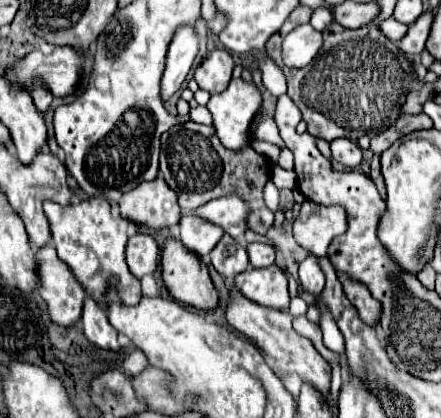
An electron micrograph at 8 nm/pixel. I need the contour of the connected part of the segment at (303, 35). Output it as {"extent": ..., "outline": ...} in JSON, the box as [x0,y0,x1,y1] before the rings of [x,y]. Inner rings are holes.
{"extent":[282,26,322,68],"outline":[[[298,26],[282,42],[282,60],[290,68],[304,68],[322,46],[322,34],[312,26]]]}

